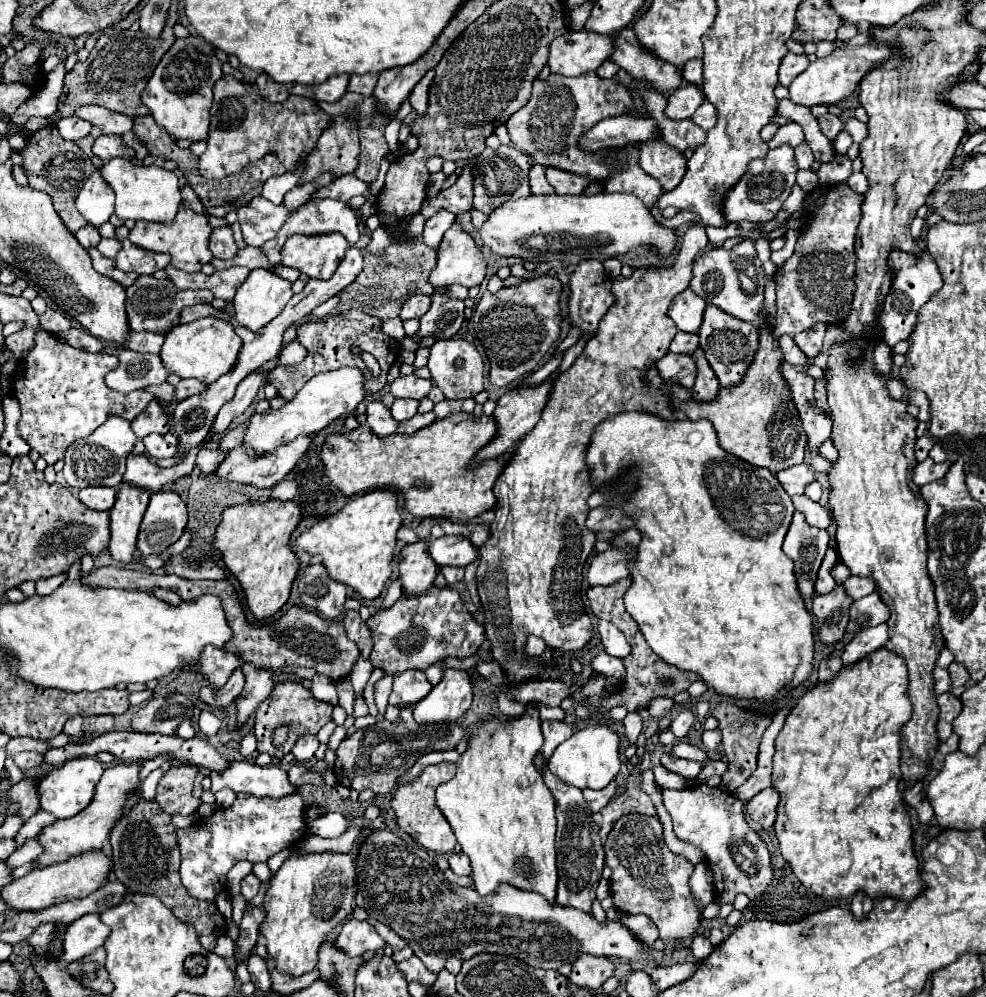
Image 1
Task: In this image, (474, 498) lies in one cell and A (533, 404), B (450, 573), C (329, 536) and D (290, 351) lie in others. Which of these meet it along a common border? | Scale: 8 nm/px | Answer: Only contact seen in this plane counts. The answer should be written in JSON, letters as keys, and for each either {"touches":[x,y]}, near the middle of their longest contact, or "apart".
{"A":{"touches":[486,445]},"B":"apart","C":{"touches":[375,490]},"D":"apart"}

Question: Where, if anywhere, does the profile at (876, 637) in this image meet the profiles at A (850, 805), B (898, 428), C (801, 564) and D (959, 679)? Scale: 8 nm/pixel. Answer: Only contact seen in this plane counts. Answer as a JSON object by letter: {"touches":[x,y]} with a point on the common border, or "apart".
{"A":{"touches":[863,658]},"B":{"touches":[888,634]},"C":"apart","D":"apart"}

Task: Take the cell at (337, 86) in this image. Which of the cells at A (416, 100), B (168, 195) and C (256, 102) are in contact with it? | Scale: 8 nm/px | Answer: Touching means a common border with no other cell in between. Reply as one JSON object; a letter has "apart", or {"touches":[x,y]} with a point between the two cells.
{"A":"apart","B":"apart","C":{"touches":[303,96]}}

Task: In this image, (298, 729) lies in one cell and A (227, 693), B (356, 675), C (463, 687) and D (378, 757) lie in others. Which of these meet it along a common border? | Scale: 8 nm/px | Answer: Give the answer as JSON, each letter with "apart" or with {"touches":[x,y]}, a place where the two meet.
{"A":"apart","B":"apart","C":"apart","D":"apart"}

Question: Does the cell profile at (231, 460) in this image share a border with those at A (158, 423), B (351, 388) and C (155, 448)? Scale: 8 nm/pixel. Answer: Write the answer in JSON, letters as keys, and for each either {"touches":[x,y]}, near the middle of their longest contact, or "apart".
{"A":"apart","B":{"touches":[276,447]},"C":"apart"}

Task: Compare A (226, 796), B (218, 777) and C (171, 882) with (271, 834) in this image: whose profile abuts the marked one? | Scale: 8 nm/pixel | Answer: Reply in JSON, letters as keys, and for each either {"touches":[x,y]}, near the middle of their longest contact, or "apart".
{"A":{"touches":[230,805]},"B":{"touches":[266,797]},"C":{"touches":[180,877]}}

